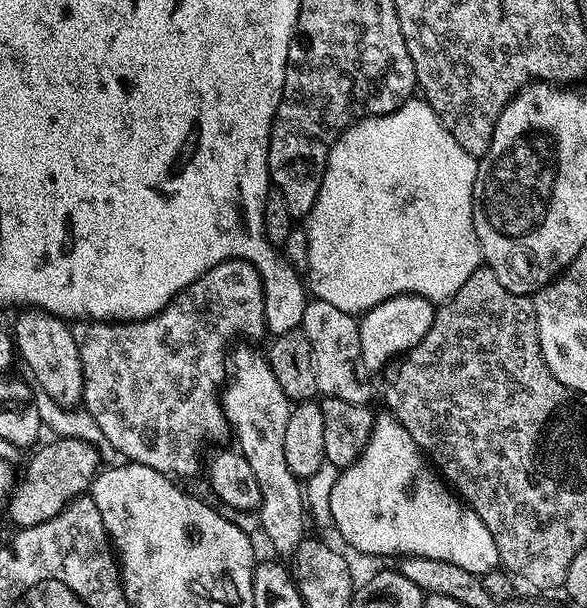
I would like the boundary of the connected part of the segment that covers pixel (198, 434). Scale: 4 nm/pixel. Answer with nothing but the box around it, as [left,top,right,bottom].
[70,259,266,475]

